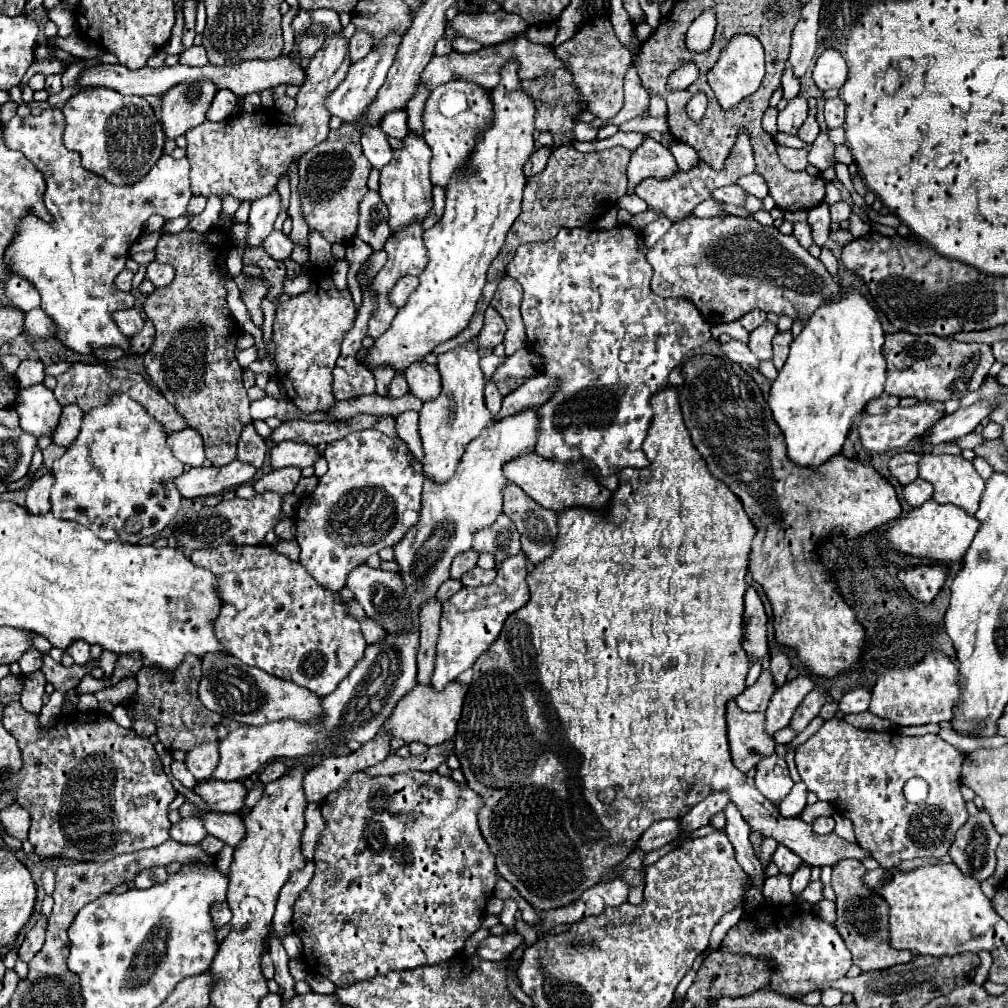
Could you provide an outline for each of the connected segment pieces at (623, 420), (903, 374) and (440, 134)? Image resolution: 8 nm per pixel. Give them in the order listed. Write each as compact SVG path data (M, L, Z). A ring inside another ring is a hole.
M623 223L613 227L611 231L597 231L597 229L583 229L583 227L575 227L575 229L559 229L557 237L551 241L537 241L537 243L525 243L517 249L513 261L507 265L507 275L511 275L513 279L517 279L523 287L523 303L521 303L521 315L527 327L527 337L529 337L529 349L533 349L533 353L537 353L543 361L543 375L547 377L555 377L557 379L557 391L551 395L549 401L545 401L545 405L541 405L537 409L537 417L539 417L539 431L537 431L537 445L535 451L543 457L549 459L557 459L557 461L579 461L581 457L587 457L589 461L595 463L597 471L605 477L605 475L613 475L619 473L619 469L623 467L643 467L645 465L645 455L641 451L641 443L647 435L649 423L653 419L653 409L651 409L651 395L657 393L659 389L665 389L669 385L669 373L681 365L681 361L685 359L687 353L693 353L695 349L699 349L701 345L705 345L711 339L711 327L709 323L703 319L703 315L699 313L699 309L693 305L693 301L687 301L683 297L677 299L663 299L657 297L651 291L651 277L653 277L653 267L647 261L647 247L643 243L643 235L641 231L633 229L631 225ZM633 345L633 357L631 361L623 361L621 353L625 347Z
M907 331L885 335L883 353L887 361L885 393L913 397L917 401L949 401L977 391L985 381L995 357L985 343L959 343L939 335L913 335Z
M451 81L431 91L425 109L423 109L423 139L433 151L431 157L431 181L433 185L445 187L453 171L459 171L467 165L469 153L473 149L475 135L489 125L491 121L491 101L487 91L479 85L465 81Z

